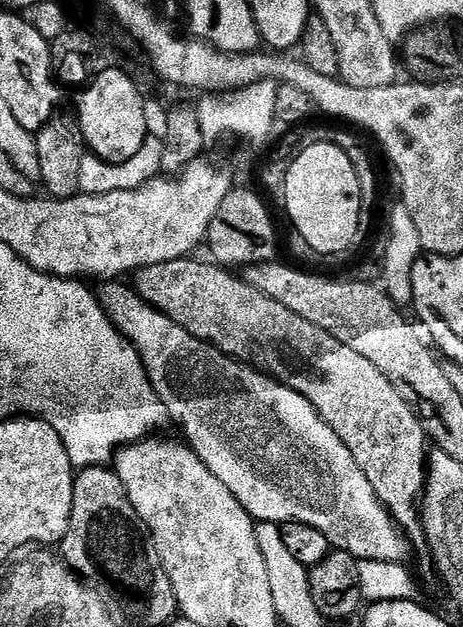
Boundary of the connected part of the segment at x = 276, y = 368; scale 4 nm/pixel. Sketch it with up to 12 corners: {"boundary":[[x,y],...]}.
{"boundary":[[214,262],[145,266],[146,304],[304,396],[408,537],[423,423],[333,334]]}

